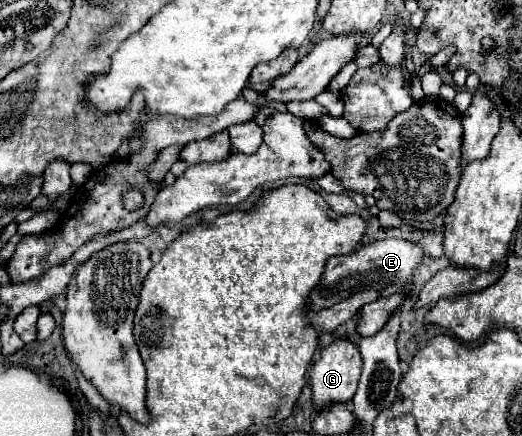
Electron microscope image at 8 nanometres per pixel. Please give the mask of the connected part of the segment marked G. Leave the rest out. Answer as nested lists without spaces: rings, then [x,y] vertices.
[[[334,337],[334,341],[320,353],[320,359],[316,359],[310,369],[314,409],[320,411],[332,403],[346,403],[348,399],[352,399],[358,387],[360,373],[362,373],[362,357],[358,347],[348,337]]]

